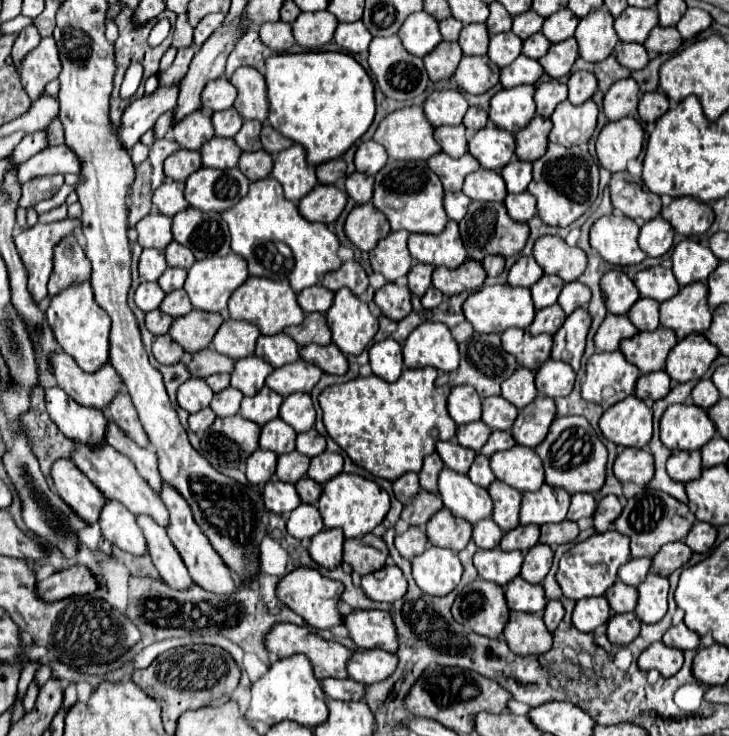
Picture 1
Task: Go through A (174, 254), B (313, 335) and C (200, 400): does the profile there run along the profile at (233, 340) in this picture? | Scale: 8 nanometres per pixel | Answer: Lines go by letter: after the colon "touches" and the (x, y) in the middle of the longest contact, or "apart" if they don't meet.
A: apart
B: apart
C: apart

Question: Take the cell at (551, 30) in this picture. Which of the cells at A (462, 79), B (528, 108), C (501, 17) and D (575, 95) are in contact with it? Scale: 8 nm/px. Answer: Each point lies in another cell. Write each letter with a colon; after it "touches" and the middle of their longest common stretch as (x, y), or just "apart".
A: apart
B: apart
C: apart
D: apart

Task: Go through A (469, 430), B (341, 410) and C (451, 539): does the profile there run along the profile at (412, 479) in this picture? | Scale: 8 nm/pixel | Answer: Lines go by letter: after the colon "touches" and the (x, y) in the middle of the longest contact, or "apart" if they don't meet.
A: apart
B: touches (404, 472)
C: apart

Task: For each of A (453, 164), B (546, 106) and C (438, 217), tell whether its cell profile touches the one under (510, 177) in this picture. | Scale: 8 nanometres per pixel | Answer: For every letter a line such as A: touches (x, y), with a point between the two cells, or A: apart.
A: apart
B: apart
C: apart

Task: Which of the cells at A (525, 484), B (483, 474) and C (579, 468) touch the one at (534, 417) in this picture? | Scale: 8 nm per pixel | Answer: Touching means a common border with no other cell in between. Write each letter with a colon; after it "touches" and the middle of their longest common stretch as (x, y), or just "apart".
A: touches (525, 445)
B: apart
C: touches (546, 434)

